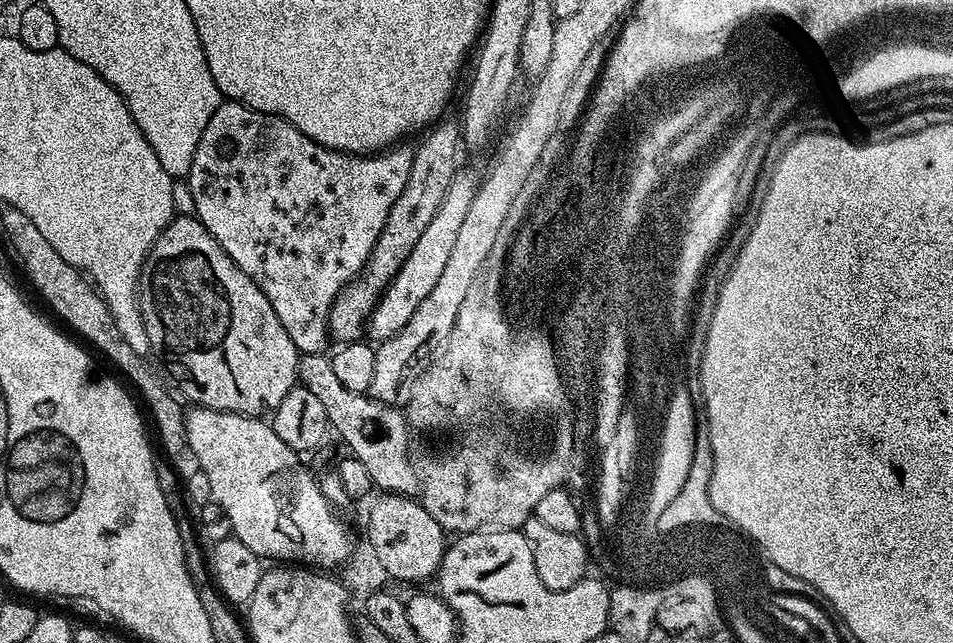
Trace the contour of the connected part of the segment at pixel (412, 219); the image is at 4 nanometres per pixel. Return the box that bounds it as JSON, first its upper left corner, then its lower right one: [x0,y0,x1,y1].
[328,119,462,343]

